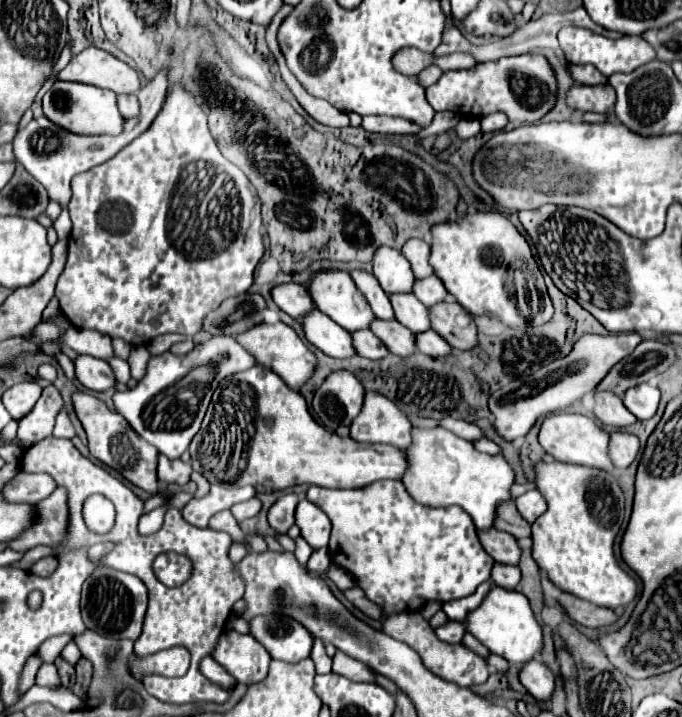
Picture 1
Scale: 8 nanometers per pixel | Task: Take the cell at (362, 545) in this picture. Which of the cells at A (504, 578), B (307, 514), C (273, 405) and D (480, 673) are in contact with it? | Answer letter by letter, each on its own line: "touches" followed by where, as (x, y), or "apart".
A: touches (491, 569)
B: touches (324, 513)
C: touches (353, 488)
D: touches (400, 612)

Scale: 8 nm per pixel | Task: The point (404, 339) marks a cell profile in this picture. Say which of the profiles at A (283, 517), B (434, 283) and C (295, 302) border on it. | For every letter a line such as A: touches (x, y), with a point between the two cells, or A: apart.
A: apart
B: apart
C: apart

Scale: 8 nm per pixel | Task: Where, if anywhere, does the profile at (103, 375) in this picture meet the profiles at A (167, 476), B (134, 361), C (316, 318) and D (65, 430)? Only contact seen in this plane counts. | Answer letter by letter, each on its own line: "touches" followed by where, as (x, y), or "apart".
A: apart
B: apart
C: apart
D: apart

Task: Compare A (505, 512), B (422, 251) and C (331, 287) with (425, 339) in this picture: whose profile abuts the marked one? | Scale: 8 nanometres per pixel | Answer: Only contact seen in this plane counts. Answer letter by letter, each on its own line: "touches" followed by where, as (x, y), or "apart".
A: apart
B: apart
C: apart

